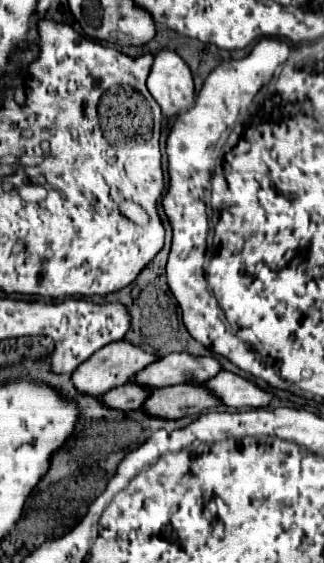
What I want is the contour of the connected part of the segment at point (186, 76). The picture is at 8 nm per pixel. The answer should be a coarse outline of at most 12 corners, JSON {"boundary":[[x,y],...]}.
{"boundary":[[173,51],[155,55],[147,89],[167,119],[195,101],[191,69]]}

